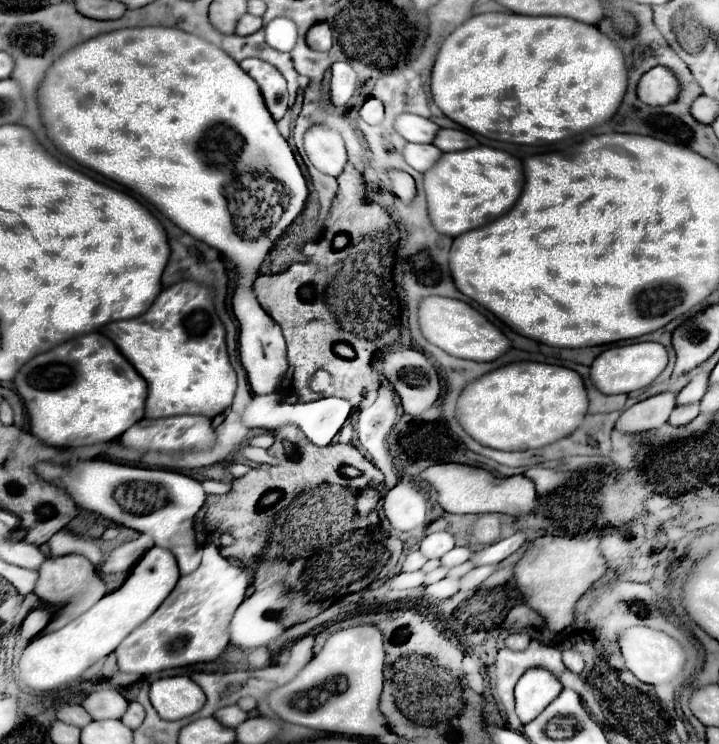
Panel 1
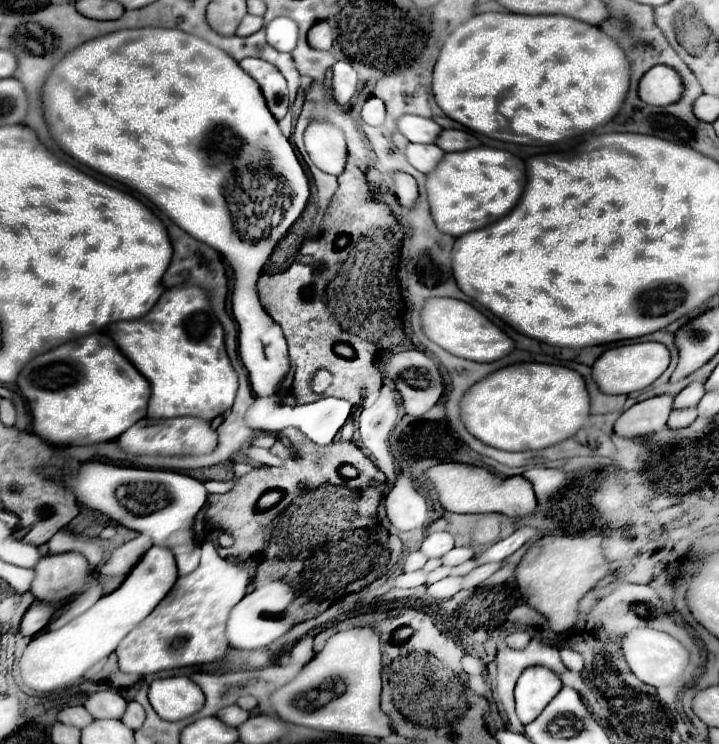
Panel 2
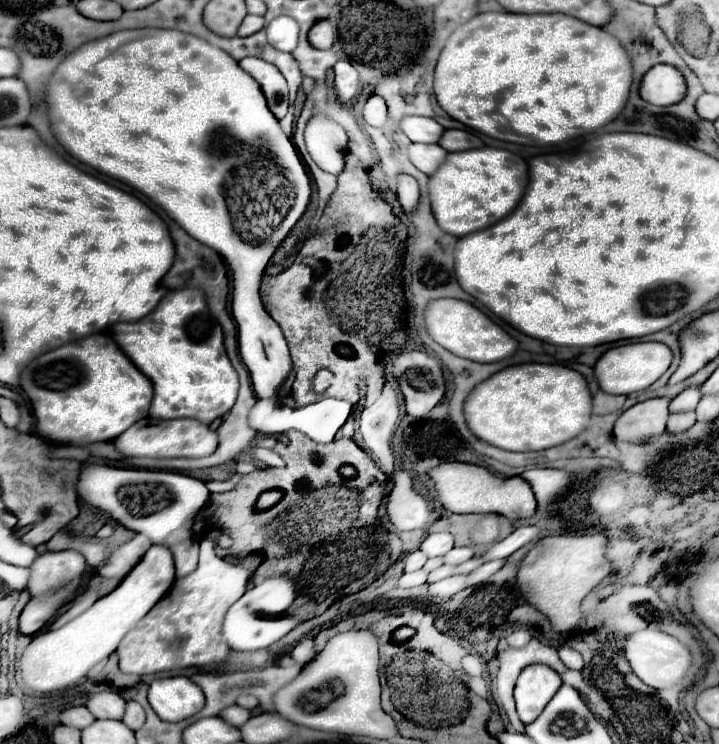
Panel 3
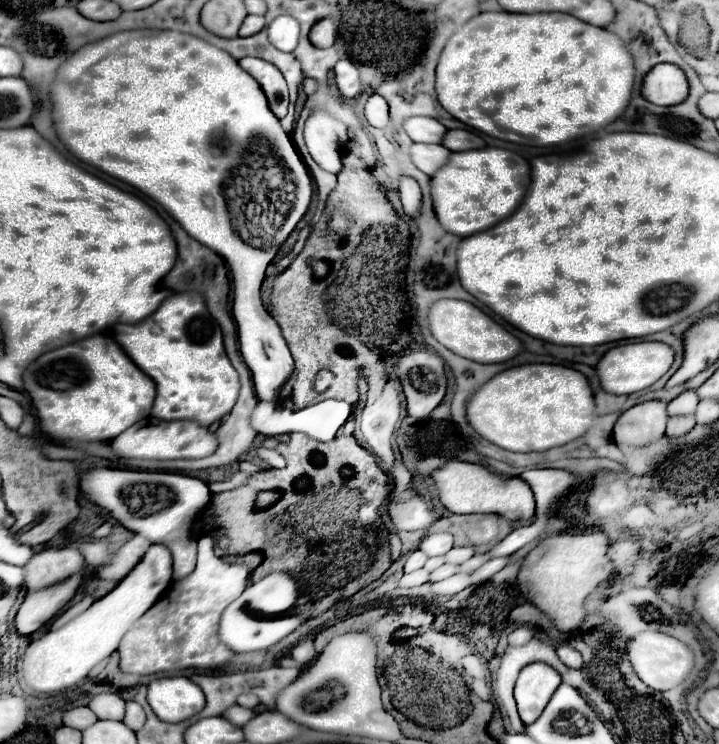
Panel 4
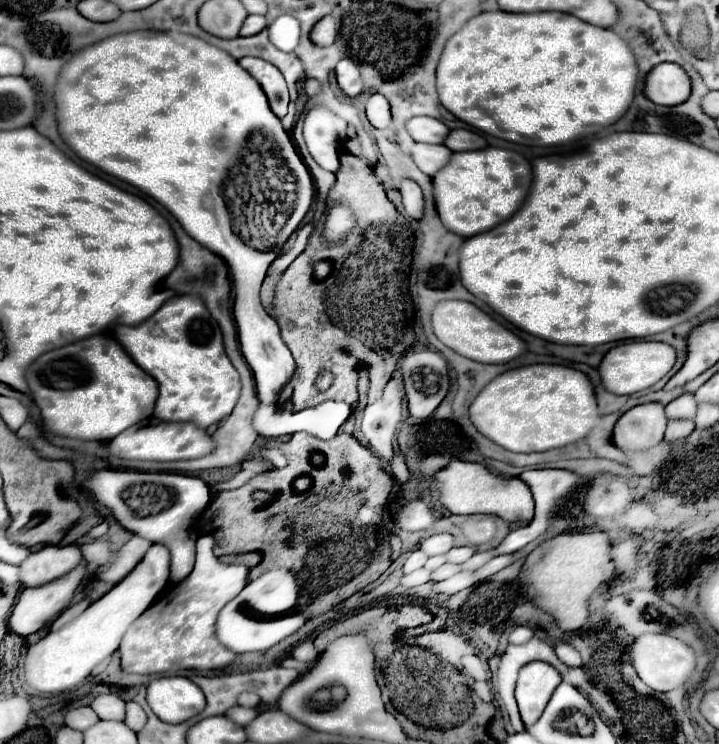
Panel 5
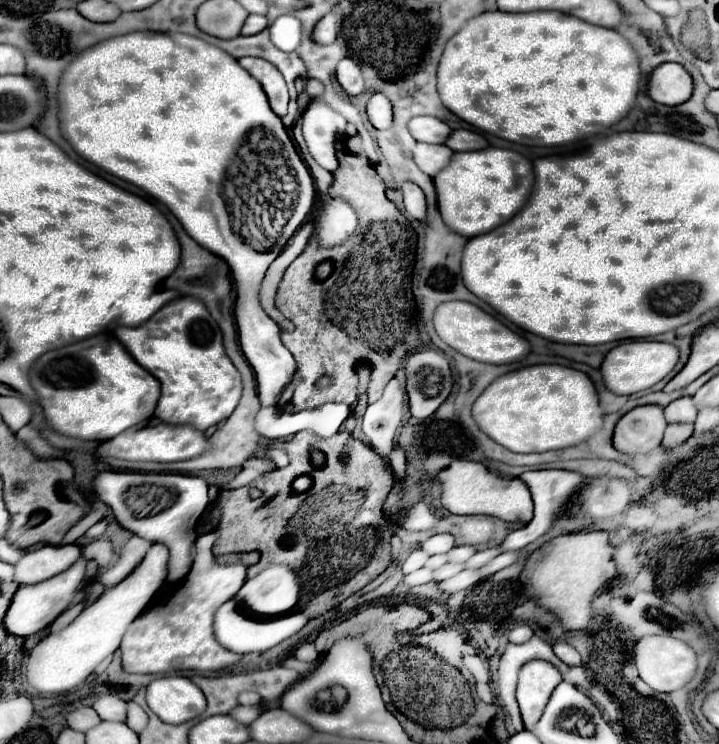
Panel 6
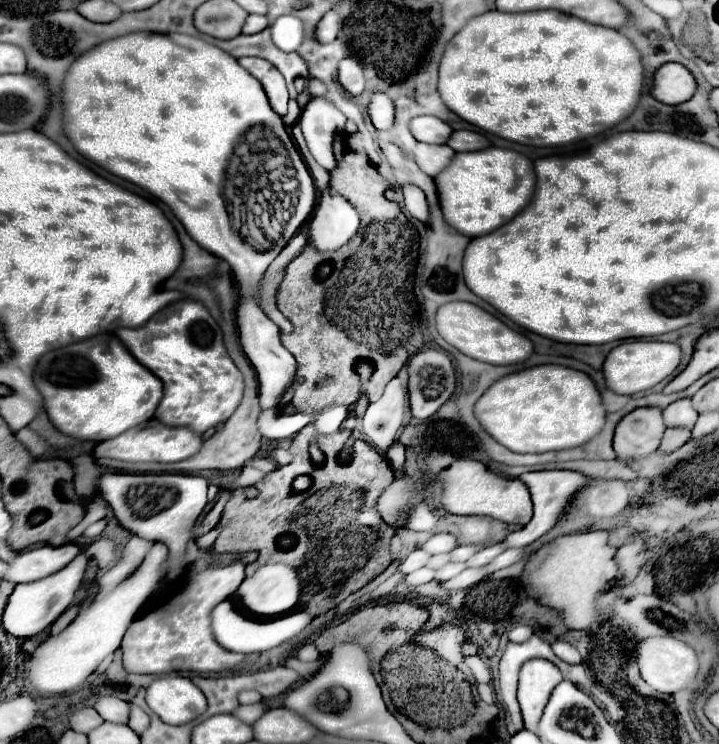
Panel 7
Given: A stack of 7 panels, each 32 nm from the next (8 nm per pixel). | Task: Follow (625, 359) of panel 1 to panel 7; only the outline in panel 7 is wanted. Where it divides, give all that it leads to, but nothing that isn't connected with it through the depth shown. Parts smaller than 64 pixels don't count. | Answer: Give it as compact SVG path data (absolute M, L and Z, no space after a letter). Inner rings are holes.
M634 340L634 342L624 342L624 344L616 346L608 354L602 372L606 376L606 384L612 392L632 396L636 392L650 390L652 386L656 386L658 382L668 378L678 368L680 360L682 360L682 350L678 344L654 342L654 340Z

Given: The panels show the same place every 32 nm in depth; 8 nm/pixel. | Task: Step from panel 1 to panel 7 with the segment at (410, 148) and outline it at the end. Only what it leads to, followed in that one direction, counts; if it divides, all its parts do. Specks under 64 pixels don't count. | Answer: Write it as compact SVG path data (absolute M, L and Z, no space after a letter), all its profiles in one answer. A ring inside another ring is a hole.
M418 144L416 150L414 150L414 156L416 156L416 164L420 166L422 172L426 172L428 176L436 176L440 174L452 160L456 152L448 146L448 144L442 144L442 146L434 146L434 144Z

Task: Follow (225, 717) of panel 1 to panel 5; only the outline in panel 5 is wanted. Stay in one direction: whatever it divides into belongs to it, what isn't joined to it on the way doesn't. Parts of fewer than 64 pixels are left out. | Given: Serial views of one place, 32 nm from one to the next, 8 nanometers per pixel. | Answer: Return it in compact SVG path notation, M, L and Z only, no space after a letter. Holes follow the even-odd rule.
M234 706L234 708L230 708L230 710L226 712L226 716L232 718L232 720L234 720L236 724L240 724L240 726L250 724L250 720L254 720L256 714L258 714L256 708L244 708L244 706Z

